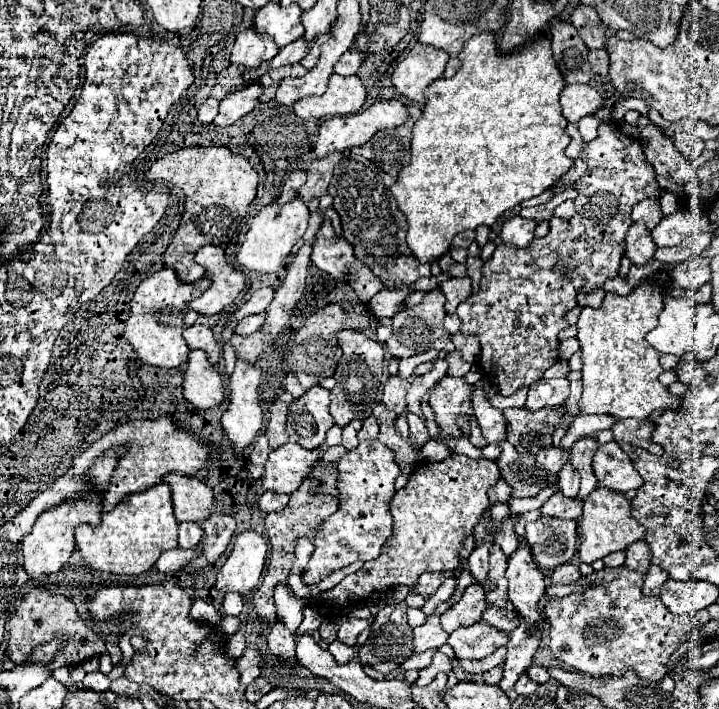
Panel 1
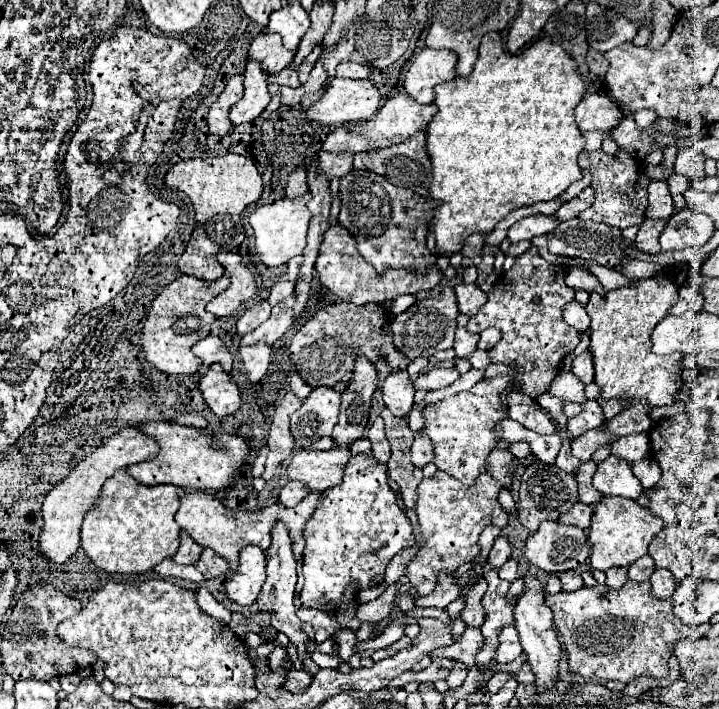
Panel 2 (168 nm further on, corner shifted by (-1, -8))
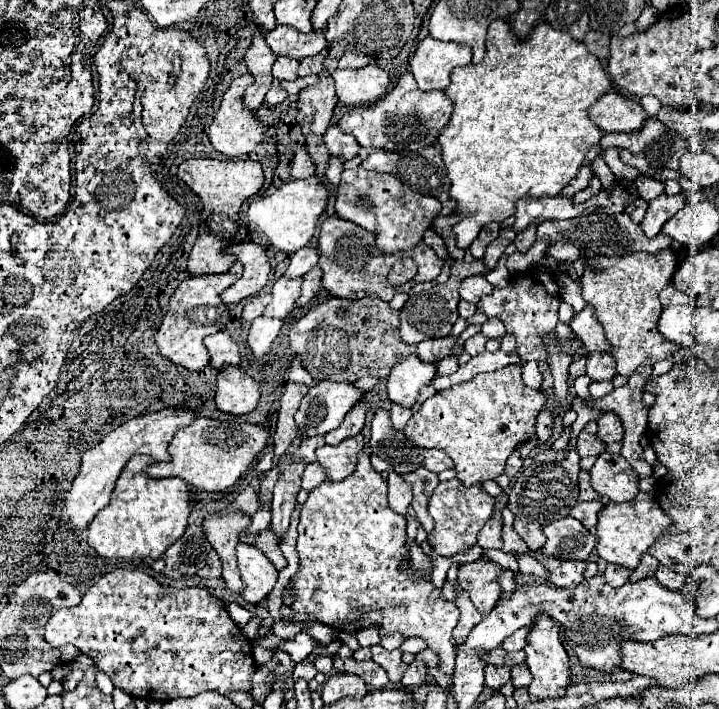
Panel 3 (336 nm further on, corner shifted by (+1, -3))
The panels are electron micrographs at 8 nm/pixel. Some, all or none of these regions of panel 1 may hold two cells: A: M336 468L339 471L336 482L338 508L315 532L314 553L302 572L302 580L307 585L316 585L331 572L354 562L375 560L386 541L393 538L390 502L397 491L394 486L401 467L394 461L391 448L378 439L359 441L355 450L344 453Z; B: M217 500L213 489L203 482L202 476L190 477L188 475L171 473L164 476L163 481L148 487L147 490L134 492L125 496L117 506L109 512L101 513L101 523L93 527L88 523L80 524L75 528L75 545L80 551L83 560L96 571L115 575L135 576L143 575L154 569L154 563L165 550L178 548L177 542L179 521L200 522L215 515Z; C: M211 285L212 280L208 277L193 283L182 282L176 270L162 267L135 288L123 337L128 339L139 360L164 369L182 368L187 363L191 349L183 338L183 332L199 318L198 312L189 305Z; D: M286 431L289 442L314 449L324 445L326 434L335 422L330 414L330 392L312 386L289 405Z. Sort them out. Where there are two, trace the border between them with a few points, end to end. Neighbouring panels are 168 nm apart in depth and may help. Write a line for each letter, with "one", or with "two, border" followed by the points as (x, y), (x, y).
A: one
B: two, border (162, 481), (169, 486), (173, 515), (178, 521)
C: one
D: one

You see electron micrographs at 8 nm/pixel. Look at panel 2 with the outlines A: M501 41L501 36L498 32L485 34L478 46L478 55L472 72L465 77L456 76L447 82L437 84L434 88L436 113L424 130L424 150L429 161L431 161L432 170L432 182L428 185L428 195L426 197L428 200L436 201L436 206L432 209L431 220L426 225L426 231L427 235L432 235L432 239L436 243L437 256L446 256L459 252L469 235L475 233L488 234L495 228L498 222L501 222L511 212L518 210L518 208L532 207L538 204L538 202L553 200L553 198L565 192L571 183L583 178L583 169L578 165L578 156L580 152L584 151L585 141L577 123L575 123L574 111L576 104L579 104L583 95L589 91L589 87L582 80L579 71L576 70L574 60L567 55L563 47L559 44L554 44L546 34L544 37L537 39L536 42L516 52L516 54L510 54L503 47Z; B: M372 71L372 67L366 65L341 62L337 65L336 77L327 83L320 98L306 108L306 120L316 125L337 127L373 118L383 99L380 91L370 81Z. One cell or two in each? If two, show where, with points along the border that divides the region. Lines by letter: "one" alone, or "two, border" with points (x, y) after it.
A: one
B: two, border (336, 77), (353, 78), (369, 78)

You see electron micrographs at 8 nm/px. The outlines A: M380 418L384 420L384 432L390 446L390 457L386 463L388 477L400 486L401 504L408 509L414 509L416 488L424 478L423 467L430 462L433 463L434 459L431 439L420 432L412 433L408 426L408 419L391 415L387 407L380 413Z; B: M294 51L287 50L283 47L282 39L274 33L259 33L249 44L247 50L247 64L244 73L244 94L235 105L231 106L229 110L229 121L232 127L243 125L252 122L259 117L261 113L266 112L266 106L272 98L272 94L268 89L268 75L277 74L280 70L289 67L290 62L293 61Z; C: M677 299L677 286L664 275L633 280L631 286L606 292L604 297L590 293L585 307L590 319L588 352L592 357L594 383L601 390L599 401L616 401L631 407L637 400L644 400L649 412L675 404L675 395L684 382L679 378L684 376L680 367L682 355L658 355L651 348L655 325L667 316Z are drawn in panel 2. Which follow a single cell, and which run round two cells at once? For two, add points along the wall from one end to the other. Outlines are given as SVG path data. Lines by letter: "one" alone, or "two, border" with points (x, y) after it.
A: two, border (414, 433), (409, 455), (415, 465), (422, 467)
B: two, border (248, 61), (256, 59), (259, 66), (268, 74)
C: one

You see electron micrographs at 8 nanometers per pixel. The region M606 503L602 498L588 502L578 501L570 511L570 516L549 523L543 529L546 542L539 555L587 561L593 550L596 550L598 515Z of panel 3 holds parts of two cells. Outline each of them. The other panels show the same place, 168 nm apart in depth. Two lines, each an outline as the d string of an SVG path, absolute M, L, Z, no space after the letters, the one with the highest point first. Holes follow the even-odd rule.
M602 498L588 502L578 501L572 511L570 511L570 516L578 519L589 531L595 532L598 515L600 515L601 509L605 507L606 503L607 501Z
M572 516L562 517L553 523L549 523L543 529L546 542L545 546L541 548L539 555L550 555L550 557L557 557L558 559L566 559L573 561L587 561L593 550L596 550L597 536L595 532L586 529L578 519Z

